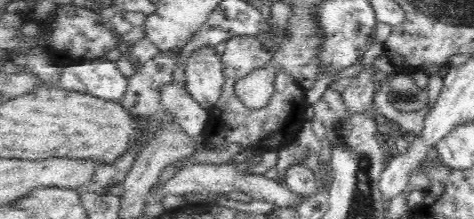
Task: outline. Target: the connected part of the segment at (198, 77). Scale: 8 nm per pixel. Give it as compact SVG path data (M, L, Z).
M202 46L190 52L184 70L190 96L209 111L221 98L225 82L223 65L215 47Z

